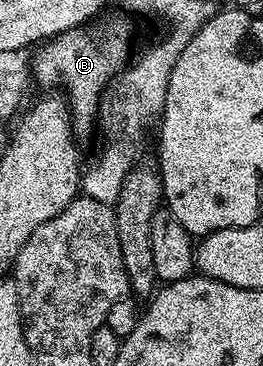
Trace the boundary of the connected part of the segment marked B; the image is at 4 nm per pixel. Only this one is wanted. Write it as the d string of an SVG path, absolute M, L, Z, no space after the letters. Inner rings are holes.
M108 21L96 32L94 37L88 37L87 28L75 28L67 33L58 34L51 40L46 40L35 50L30 61L30 73L40 85L45 85L45 90L52 91L55 85L61 85L65 89L66 100L70 110L72 128L77 134L93 132L98 121L98 110L100 108L100 94L103 93L108 82L129 64L128 57L128 27L122 21Z

